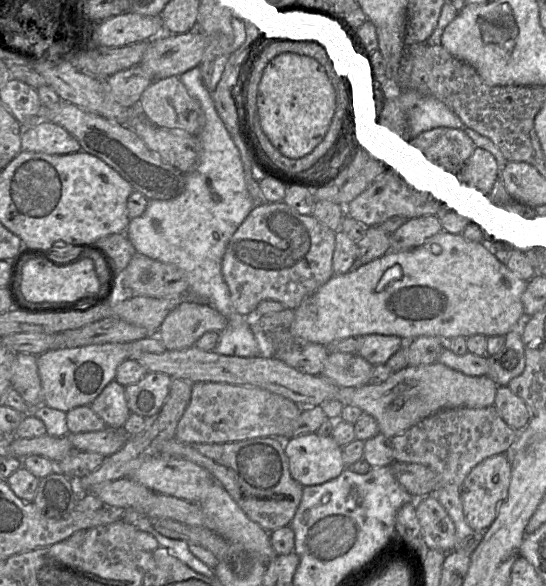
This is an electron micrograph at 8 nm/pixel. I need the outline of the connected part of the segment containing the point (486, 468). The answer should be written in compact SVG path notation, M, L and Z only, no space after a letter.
M504 453L490 456L477 464L460 486L460 496L466 521L471 528L485 531L497 517L499 505L508 495L511 483L511 462Z

